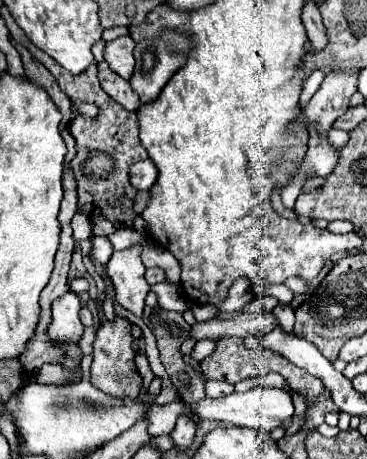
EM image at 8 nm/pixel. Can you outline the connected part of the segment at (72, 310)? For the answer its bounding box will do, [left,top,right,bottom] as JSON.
[46,291,84,345]

